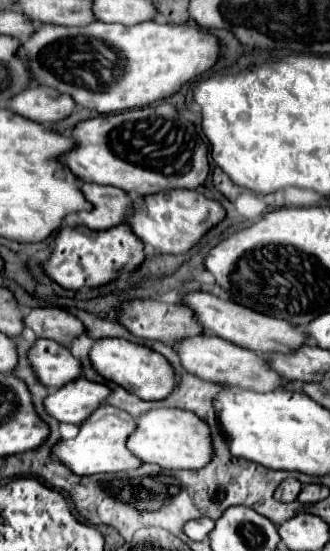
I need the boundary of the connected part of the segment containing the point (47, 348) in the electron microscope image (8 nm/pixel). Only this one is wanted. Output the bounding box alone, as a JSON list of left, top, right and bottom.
[29,339,83,391]

